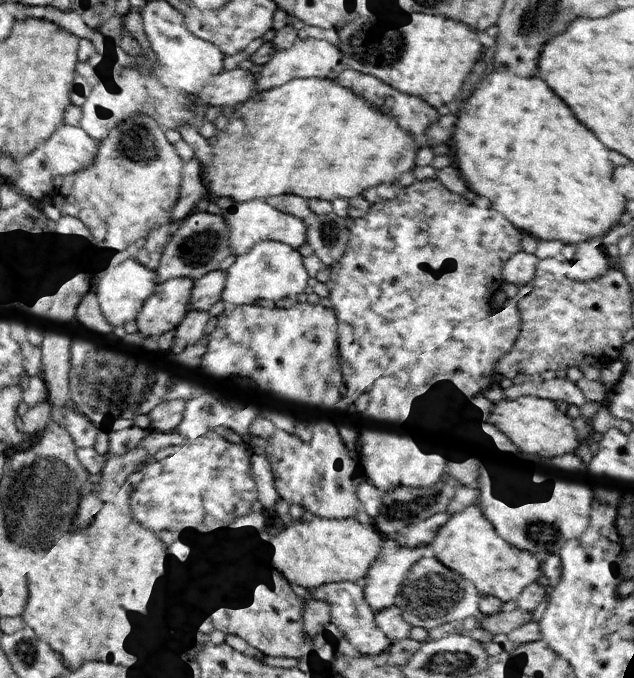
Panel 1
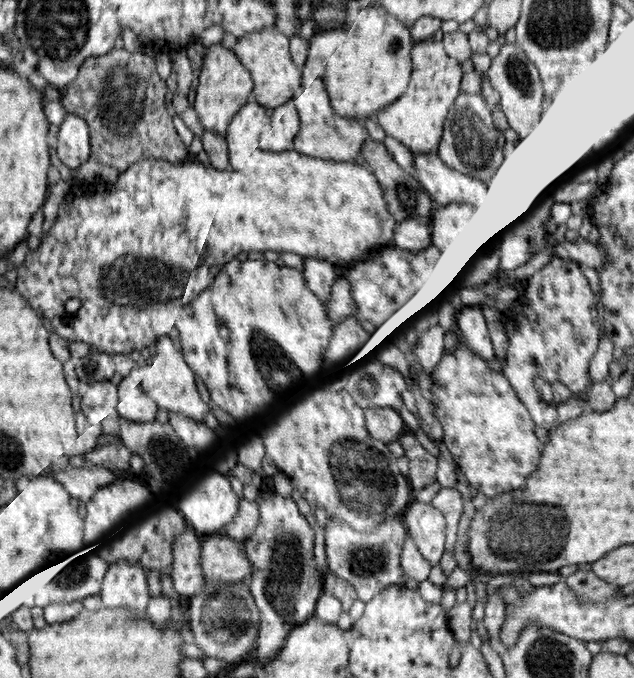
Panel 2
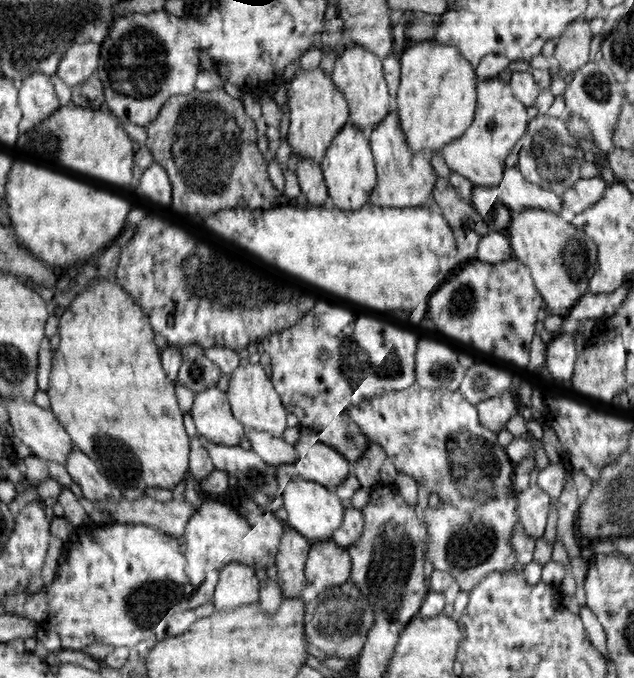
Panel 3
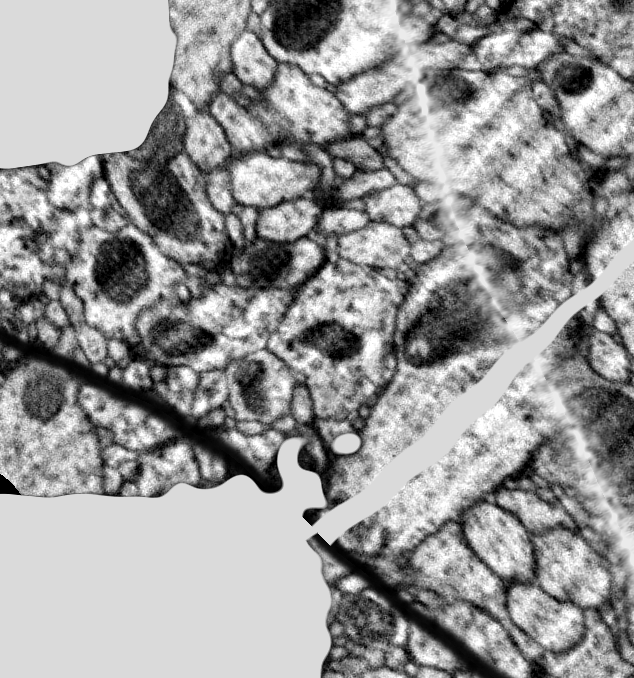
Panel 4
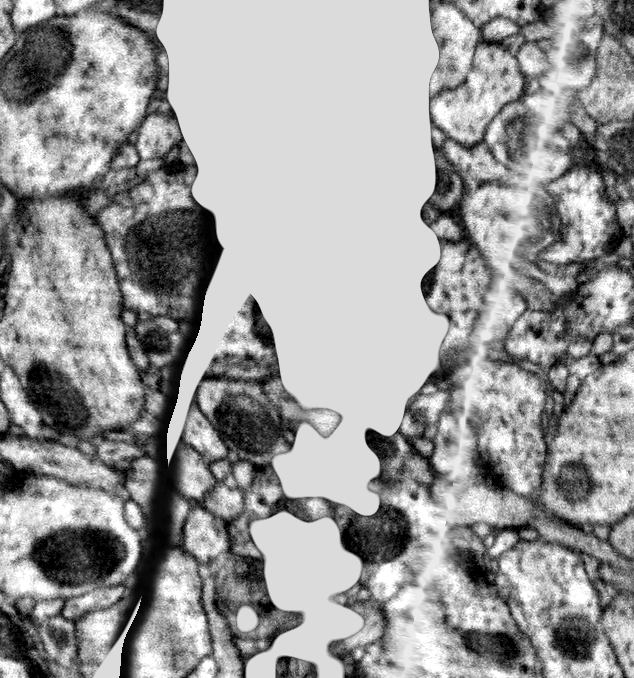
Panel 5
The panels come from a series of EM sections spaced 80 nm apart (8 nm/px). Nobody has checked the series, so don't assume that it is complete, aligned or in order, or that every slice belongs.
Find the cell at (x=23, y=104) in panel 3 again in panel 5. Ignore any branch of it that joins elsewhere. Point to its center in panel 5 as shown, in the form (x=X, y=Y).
(x=33, y=4)

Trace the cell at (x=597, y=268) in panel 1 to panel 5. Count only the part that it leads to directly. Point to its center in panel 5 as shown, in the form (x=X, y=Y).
(x=160, y=134)

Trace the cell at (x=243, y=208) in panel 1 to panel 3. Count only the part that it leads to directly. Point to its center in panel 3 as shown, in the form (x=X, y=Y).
(x=211, y=410)

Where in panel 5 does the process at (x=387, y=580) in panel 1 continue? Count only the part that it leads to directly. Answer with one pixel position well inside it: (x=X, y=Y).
(x=476, y=162)

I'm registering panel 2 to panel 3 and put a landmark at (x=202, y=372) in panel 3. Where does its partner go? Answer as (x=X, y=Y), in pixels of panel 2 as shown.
(x=93, y=369)

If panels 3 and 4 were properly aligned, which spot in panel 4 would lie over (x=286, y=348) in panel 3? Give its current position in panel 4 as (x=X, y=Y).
(x=384, y=299)

